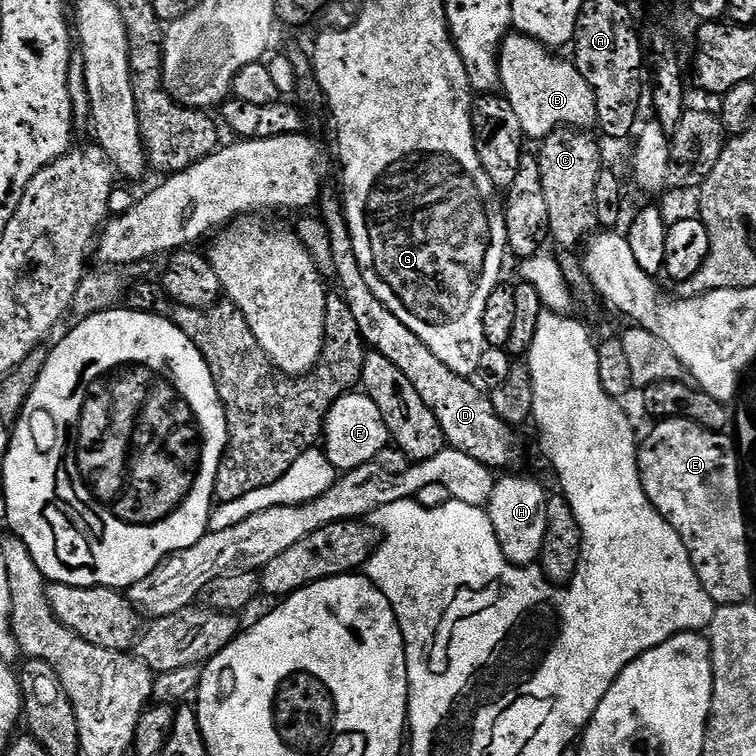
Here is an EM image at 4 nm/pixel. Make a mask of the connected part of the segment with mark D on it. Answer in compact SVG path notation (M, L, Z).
M328 190L321 191L318 201L319 219L330 234L330 254L332 255L331 271L336 271L336 280L340 283L340 292L344 295L343 303L350 310L356 328L360 332L360 339L371 351L382 354L410 378L410 386L418 390L422 402L434 410L434 418L438 418L438 426L442 426L447 447L462 450L462 454L470 454L470 458L478 458L488 468L493 470L508 470L511 464L520 460L520 452L516 449L516 436L513 425L506 424L494 410L491 399L469 377L454 374L450 366L442 362L366 286L366 278L362 278L362 270L358 266L358 258L354 254L354 242L350 238L348 222L344 219L344 201Z

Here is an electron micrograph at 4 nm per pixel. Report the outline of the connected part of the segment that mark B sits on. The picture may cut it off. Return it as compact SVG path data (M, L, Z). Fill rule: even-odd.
M509 34L504 37L500 47L500 88L504 99L510 102L514 115L521 124L525 137L529 141L542 142L554 130L559 128L575 128L588 130L596 124L596 99L594 90L590 90L590 82L582 78L571 59L563 60L563 55L549 50L539 44L533 36Z

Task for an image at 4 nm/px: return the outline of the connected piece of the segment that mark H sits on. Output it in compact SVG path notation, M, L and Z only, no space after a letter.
M504 474L497 479L496 485L494 486L494 490L490 494L490 498L488 499L488 503L486 505L486 511L488 513L488 521L492 523L494 526L494 534L498 538L498 546L502 546L502 554L506 559L511 562L511 564L519 564L521 566L532 566L539 561L540 551L542 550L542 542L546 536L546 506L548 505L548 497L549 493L547 491L544 492L544 488L539 484L536 480L531 480L528 476L508 476L512 474Z

